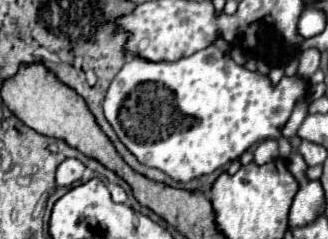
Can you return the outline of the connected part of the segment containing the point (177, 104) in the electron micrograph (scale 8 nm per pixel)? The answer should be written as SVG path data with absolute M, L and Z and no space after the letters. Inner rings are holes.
M211 44L211 46L207 46L207 48L203 48L203 50L195 52L195 54L191 54L191 56L187 56L187 58L175 60L175 62L147 62L147 58L135 58L135 56L127 58L127 62L125 62L123 68L117 72L117 76L113 78L113 82L111 82L109 90L107 90L103 108L105 108L105 118L109 120L109 124L113 126L113 130L117 132L119 140L127 146L127 150L129 150L131 154L137 156L137 160L139 160L141 164L159 168L159 170L163 170L165 174L169 174L169 176L171 176L173 180L177 180L177 182L189 182L189 180L193 180L193 178L197 178L197 176L201 176L201 174L209 174L209 172L225 166L227 162L239 158L245 150L249 150L251 146L255 146L255 144L259 144L259 142L263 142L263 140L267 140L267 138L273 138L273 140L279 140L279 142L281 142L281 140L285 138L285 136L281 134L283 124L289 120L295 104L297 104L299 100L307 98L307 94L309 94L309 82L307 82L305 78L301 78L301 76L297 76L297 74L295 74L295 76L287 76L287 74L285 74L285 76L279 80L279 84L271 84L269 76L265 76L265 74L261 74L261 72L251 72L251 70L235 64L235 62L231 60L231 56L227 56L227 54L221 52L217 46ZM185 118L187 118L187 120L189 120L189 118L193 120L191 126L185 124Z

